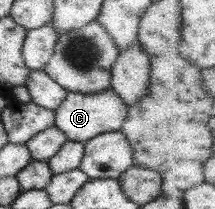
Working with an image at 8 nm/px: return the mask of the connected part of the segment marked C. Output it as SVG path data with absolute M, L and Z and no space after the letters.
M109 88L98 94L78 94L66 92L65 99L54 111L54 126L66 140L85 143L87 140L105 132L120 131L125 120L127 107Z

